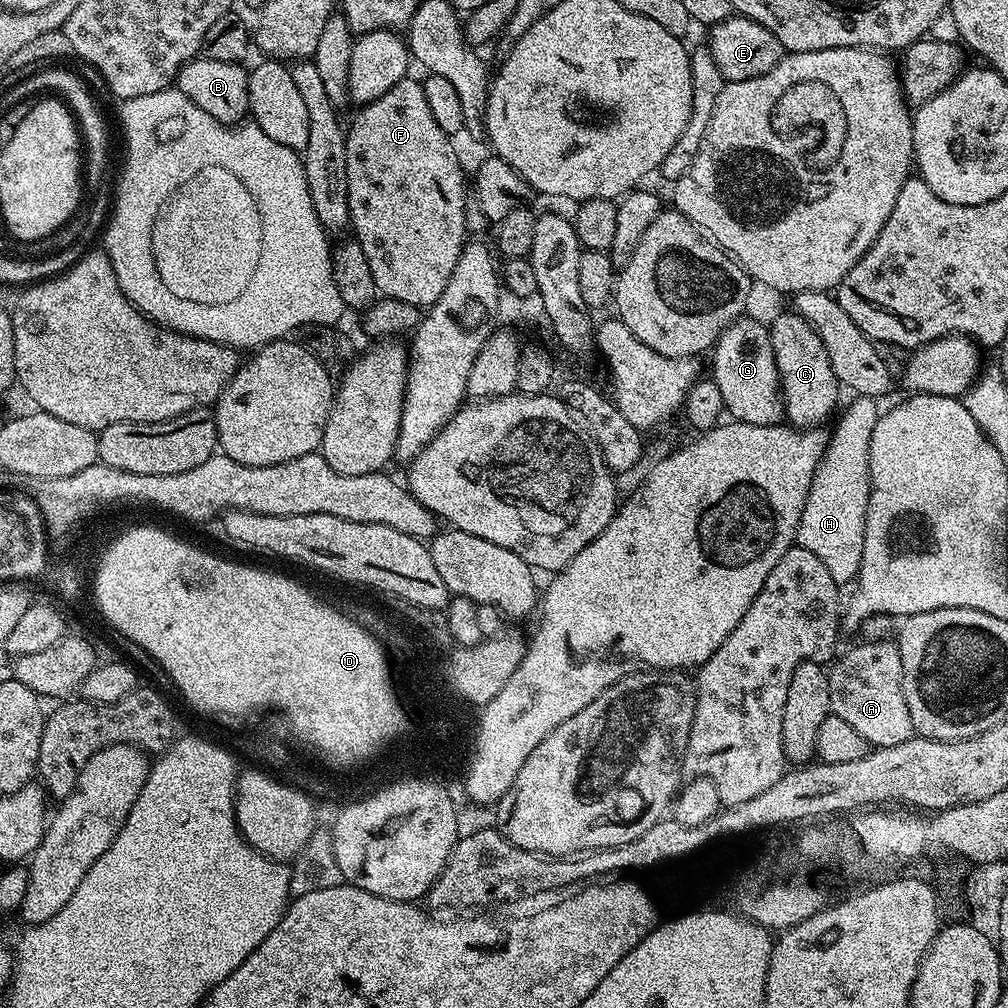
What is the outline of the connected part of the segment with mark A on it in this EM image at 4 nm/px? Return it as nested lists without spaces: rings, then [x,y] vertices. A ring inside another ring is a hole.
[[[891,641],[862,642],[842,658],[837,657],[828,672],[831,715],[853,726],[871,747],[900,745],[915,735],[913,719],[901,686],[899,647]]]

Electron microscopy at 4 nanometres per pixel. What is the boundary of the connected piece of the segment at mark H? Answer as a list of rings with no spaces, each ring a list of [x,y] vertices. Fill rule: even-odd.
[[[856,396],[848,404],[844,413],[839,413],[840,421],[832,432],[828,444],[823,445],[820,464],[812,479],[812,485],[802,510],[800,525],[796,531],[795,543],[818,554],[822,566],[830,570],[830,578],[838,586],[845,586],[860,574],[862,542],[866,534],[866,510],[870,498],[870,438],[878,419],[877,401],[871,396]]]

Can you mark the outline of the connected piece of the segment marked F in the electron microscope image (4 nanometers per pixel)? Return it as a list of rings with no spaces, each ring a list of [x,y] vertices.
[[[405,78],[398,83],[382,98],[374,102],[363,105],[360,112],[349,123],[346,128],[344,141],[346,142],[346,178],[348,179],[348,201],[350,202],[351,231],[356,231],[355,243],[362,246],[362,254],[366,254],[366,262],[370,262],[370,274],[374,274],[377,293],[381,297],[398,302],[406,302],[417,306],[431,306],[450,282],[454,274],[454,266],[458,266],[458,258],[462,254],[466,237],[469,235],[466,218],[467,208],[470,205],[468,199],[464,197],[464,168],[460,165],[460,156],[456,153],[456,148],[452,145],[453,137],[438,126],[434,120],[434,114],[430,114],[430,106],[426,104],[426,94],[423,83],[419,79]]]

